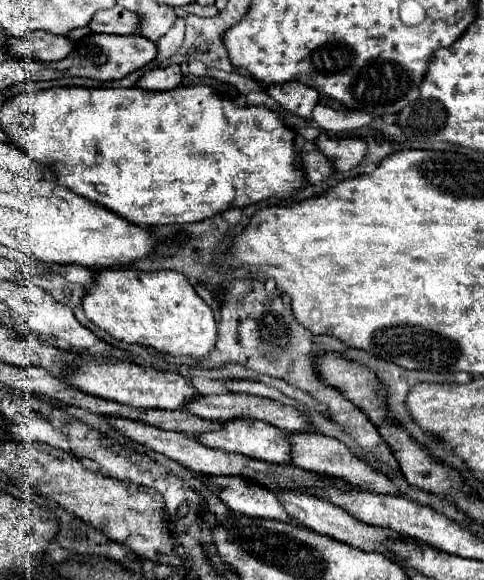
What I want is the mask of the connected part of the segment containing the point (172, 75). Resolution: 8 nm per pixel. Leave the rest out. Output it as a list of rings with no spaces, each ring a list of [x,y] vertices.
[[[168,66],[168,68],[154,68],[146,74],[142,74],[138,78],[136,86],[142,90],[164,92],[164,90],[172,90],[172,88],[180,86],[180,82],[182,82],[180,66]]]

